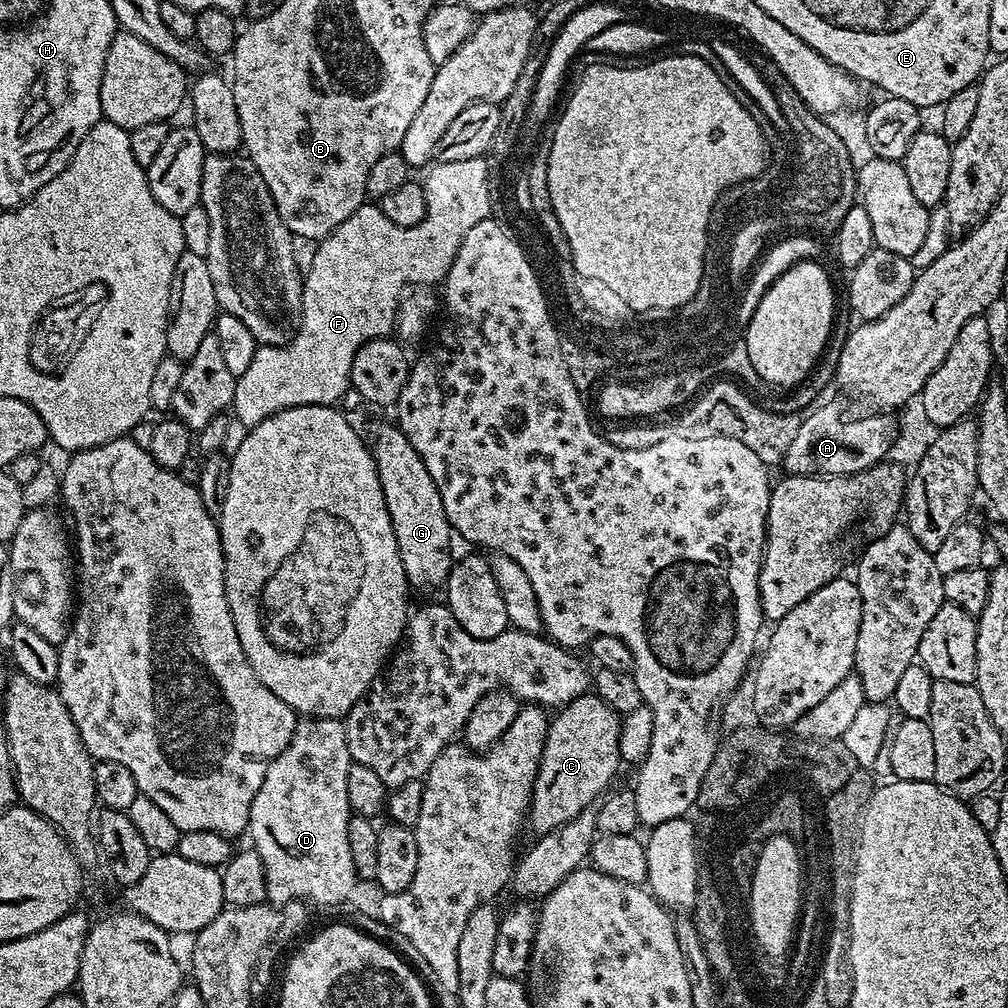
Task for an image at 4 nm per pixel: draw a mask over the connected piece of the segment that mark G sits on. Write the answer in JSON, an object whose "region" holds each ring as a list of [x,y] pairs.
{"region":[[[392,422],[377,426],[372,440],[370,436],[370,451],[378,470],[382,494],[386,498],[386,510],[390,510],[402,570],[406,570],[409,585],[413,589],[447,585],[454,563],[454,533],[446,518],[446,510],[442,510],[442,494],[438,494],[434,478],[430,478],[426,462],[418,458],[418,450],[410,446],[406,434],[402,434],[402,430]]]}

